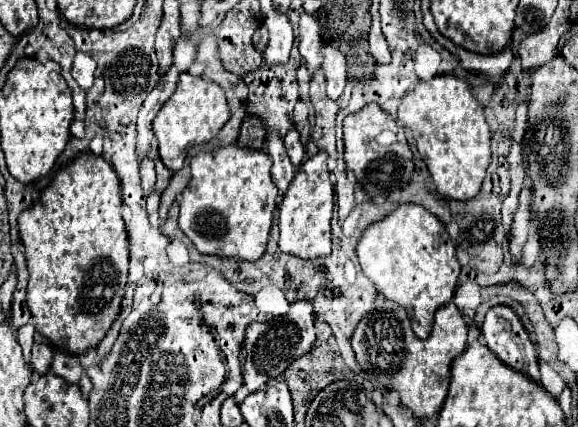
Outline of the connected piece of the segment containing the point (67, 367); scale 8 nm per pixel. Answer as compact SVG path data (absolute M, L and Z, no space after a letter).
M55 352L51 370L53 370L57 376L65 378L67 382L71 382L71 384L77 384L79 378L83 376L83 368L81 368L79 356L75 356L75 354L65 354L65 352Z

